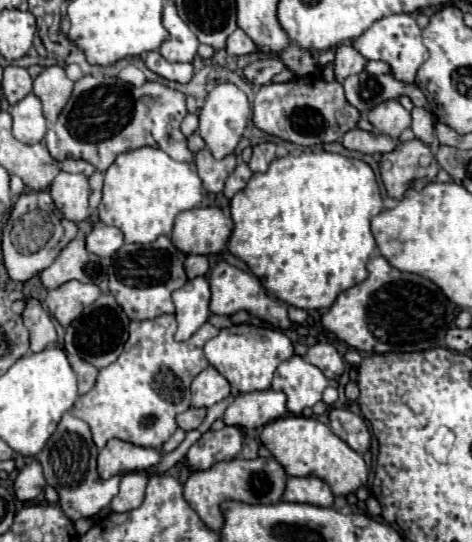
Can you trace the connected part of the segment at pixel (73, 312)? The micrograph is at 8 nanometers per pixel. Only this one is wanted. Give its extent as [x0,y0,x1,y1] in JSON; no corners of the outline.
[46,281,100,327]

